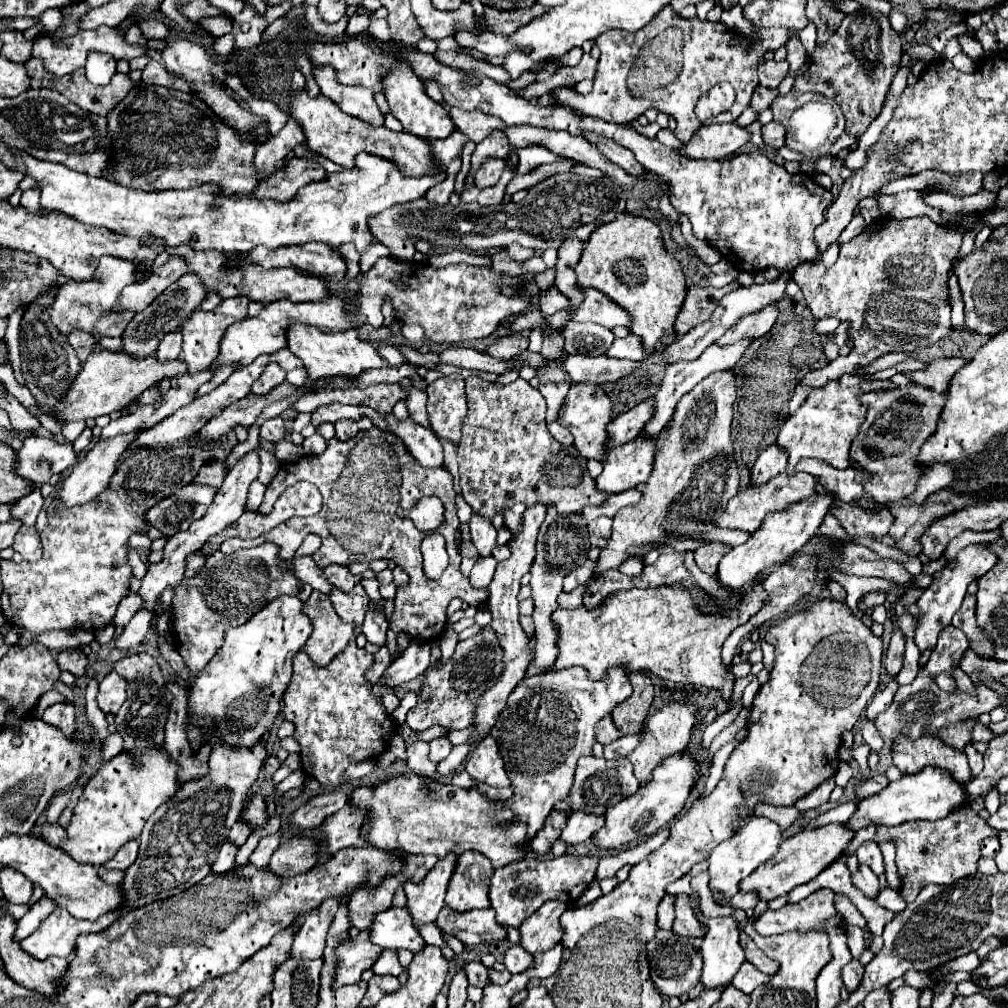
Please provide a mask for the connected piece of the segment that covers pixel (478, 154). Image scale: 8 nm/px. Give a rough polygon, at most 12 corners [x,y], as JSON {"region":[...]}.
{"region":[[492,132],[472,154],[466,188],[486,158],[506,158],[510,144],[502,132]]}

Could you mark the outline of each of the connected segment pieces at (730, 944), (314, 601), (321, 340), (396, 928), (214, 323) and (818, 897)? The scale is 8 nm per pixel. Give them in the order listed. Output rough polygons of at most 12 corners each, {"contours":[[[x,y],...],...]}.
{"contours":[[[732,916],[697,919],[706,990],[730,984],[746,962]],[[316,590],[304,604],[314,628],[304,652],[330,664],[354,636]],[[306,324],[288,330],[288,350],[304,362],[306,382],[390,364],[354,330]],[[406,908],[380,912],[370,940],[414,954],[426,946]],[[246,296],[182,322],[182,360],[202,372],[226,328],[248,316]],[[818,890],[798,904],[754,920],[760,936],[808,932],[836,914],[834,892]]]}

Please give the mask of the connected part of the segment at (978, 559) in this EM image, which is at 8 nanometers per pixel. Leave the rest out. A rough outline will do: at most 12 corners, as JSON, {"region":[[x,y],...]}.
{"region":[[984,544],[962,548],[916,602],[915,644],[934,648],[966,588],[998,556]]}

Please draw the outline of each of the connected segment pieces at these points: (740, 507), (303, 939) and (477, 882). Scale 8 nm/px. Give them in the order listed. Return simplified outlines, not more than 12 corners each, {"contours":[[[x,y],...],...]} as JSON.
{"contours":[[[810,474],[748,484],[716,520],[718,528],[754,532],[768,512],[814,494]],[[338,900],[304,916],[290,956],[322,958]],[[480,852],[460,854],[446,892],[456,912],[488,908],[494,868]]]}

